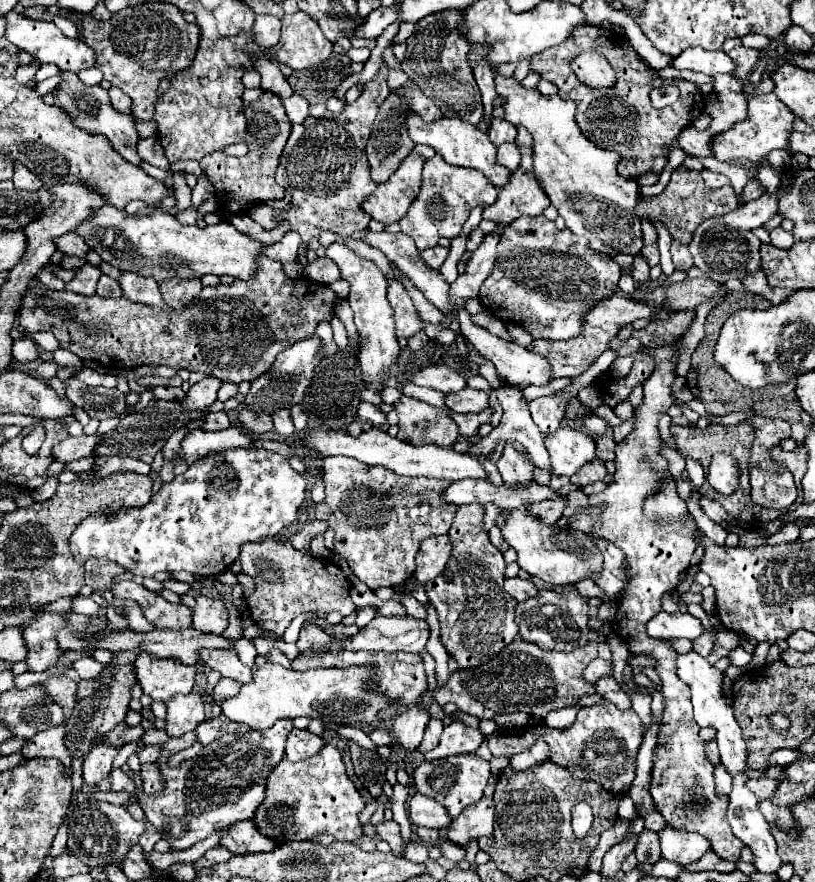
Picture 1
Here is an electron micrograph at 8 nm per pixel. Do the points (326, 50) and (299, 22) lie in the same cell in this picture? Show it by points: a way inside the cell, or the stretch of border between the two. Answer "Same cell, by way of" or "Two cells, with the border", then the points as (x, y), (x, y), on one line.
Same cell, by way of (314, 50)

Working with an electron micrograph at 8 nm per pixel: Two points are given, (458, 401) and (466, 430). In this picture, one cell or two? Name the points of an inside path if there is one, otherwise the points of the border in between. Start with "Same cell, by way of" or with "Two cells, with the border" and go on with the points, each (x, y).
Two cells, with the border (452, 411), (454, 413), (461, 414), (479, 413), (485, 411), (489, 407)

